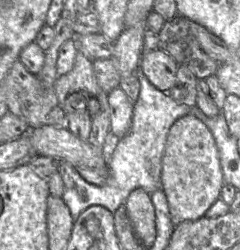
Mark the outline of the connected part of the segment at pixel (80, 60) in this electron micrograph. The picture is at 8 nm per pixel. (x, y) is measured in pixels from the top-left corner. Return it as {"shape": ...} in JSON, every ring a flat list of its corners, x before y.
{"shape":[[78,51,73,68,56,79,54,90,62,108,67,97,72,93,84,91,90,96,96,97,103,90,97,82,93,61]]}

